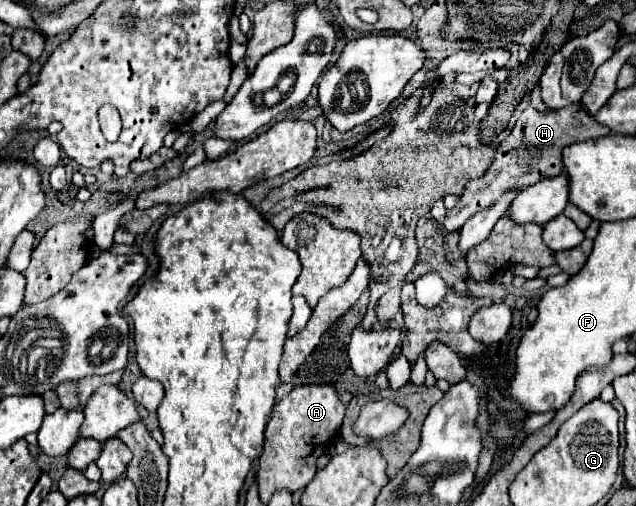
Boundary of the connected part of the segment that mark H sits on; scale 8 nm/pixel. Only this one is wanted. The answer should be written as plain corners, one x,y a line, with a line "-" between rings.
568,105
556,113
554,111
540,113
532,107
524,109
520,119
516,121
512,133
498,147
492,167
486,171
484,177
470,181
466,185
464,195
454,205
454,209
448,211
448,215
444,219
444,229
446,231
460,231
462,225
474,213
492,205
492,201
496,201
496,197
500,197
500,193
504,193
504,189
508,189
508,187
524,189
528,185
534,185
540,179
560,175
564,171
564,163
562,163
562,149
564,147
572,145
572,143
586,141
586,139
604,137
608,133
610,133
610,129
606,125
598,123
590,113
586,113
582,109
582,105

